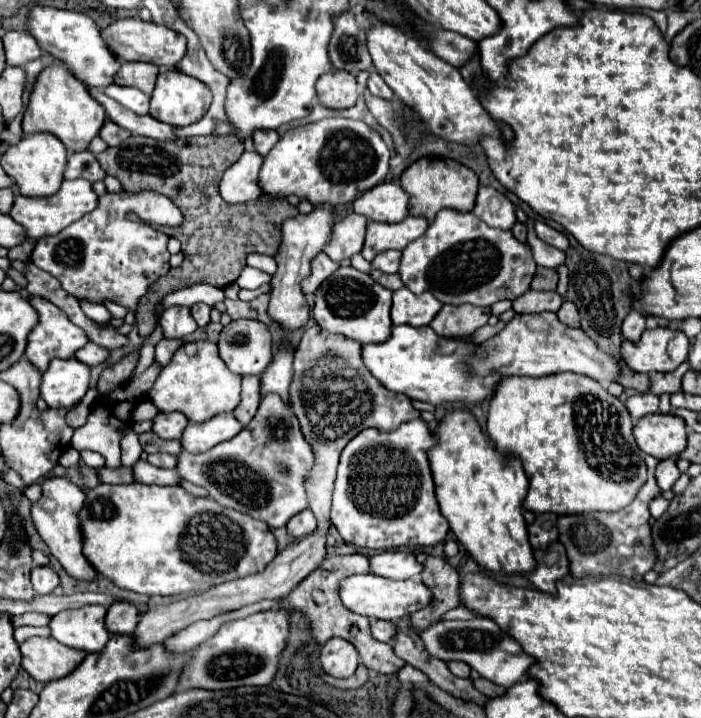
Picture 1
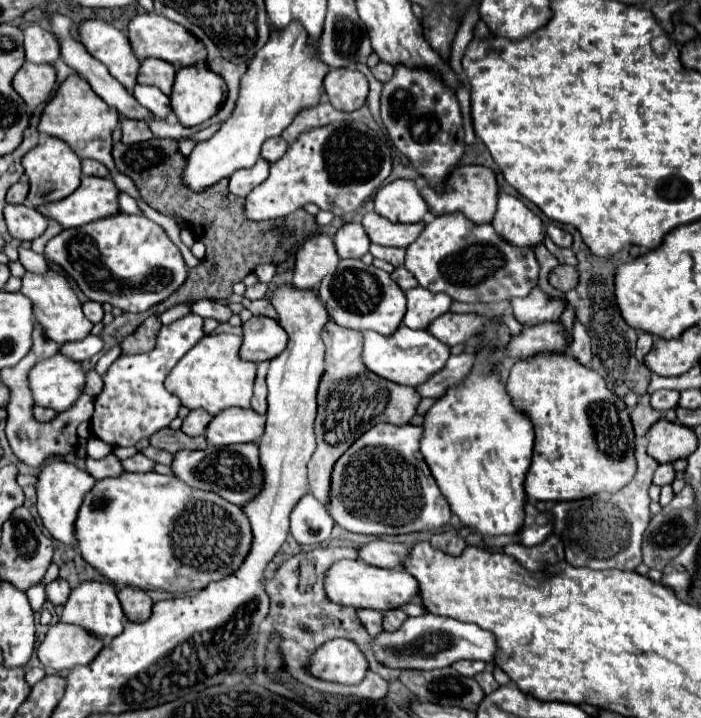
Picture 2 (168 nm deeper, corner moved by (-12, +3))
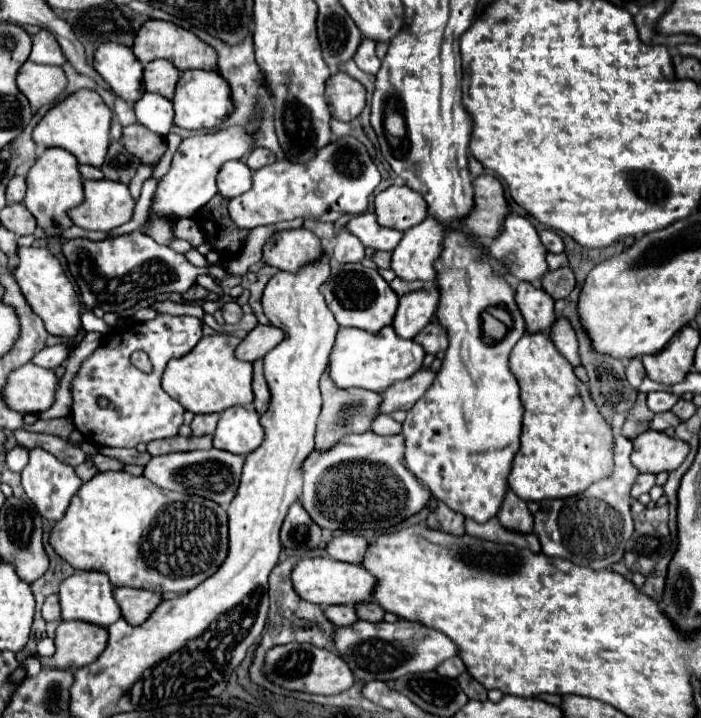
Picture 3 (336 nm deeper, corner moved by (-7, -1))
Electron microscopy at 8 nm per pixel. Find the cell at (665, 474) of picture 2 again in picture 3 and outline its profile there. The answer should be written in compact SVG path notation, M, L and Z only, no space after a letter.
M637 475L633 487L631 487L631 497L637 499L641 493L649 493L649 489L655 485L655 477L653 475Z

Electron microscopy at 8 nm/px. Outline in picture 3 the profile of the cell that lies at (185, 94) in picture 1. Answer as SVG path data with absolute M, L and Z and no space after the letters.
M185 71L177 83L175 125L183 129L215 129L233 113L233 99L229 83L217 71Z

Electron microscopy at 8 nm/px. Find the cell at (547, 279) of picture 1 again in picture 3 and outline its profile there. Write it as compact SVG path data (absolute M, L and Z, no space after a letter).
M561 267L561 269L555 269L555 271L549 271L543 281L543 291L553 297L555 301L557 299L565 299L573 287L575 287L575 275L571 271L571 267Z

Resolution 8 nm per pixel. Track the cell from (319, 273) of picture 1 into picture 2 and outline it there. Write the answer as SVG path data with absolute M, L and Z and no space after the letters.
M310 235L306 243L298 247L296 265L294 265L294 283L296 287L310 289L320 285L320 281L336 271L338 253L334 241L328 235Z

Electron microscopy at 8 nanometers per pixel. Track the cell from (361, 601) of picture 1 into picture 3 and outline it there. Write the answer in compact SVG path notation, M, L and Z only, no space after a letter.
M311 557L311 559L299 559L293 565L291 583L301 599L317 603L321 607L329 607L329 605L355 605L369 599L375 587L375 577L369 575L361 565L351 565L327 557Z

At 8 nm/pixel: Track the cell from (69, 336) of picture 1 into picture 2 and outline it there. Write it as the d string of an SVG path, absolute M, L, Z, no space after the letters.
M50 269L46 275L26 273L22 277L22 289L20 291L34 303L36 323L44 329L44 335L48 339L52 339L54 343L64 345L64 343L70 343L70 341L82 341L92 331L92 323L82 313L80 299L72 291L68 279L64 275L60 275L58 271Z

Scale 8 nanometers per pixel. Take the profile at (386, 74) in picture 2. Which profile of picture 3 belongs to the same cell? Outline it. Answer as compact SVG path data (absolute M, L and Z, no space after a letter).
M363 37L361 45L359 45L357 51L355 51L353 61L355 61L363 71L375 75L375 73L379 71L379 67L381 67L381 61L379 61L377 55L375 55L375 41Z

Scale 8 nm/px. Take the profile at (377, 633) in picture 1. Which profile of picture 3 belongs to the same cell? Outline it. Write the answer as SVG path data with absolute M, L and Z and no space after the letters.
M331 605L331 607L323 607L325 617L333 623L333 625L351 625L357 621L355 609L351 605Z

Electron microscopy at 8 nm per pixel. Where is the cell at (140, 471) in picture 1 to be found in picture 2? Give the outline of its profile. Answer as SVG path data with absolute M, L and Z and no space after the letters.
M136 453L134 457L130 459L124 459L124 471L132 471L132 473L148 473L148 471L154 471L156 463L148 457L144 457L142 453Z

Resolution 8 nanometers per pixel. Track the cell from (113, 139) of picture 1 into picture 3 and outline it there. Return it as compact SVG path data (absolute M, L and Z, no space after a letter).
M139 123L127 125L123 129L121 141L123 141L125 149L129 153L133 153L135 157L139 157L139 161L143 165L157 165L161 161L163 153L167 151L167 139L163 139L161 135L155 135L155 133L147 131Z

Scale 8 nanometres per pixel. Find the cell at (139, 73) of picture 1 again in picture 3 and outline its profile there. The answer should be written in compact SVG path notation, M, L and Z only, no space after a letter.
M165 59L151 61L145 65L145 71L143 71L145 89L149 93L159 93L167 99L173 99L173 91L179 81L179 75L181 75L179 69L171 61L165 61Z

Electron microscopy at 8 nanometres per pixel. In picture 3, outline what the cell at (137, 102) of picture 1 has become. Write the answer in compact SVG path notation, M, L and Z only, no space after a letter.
M145 93L135 103L135 115L143 127L163 137L167 137L173 127L173 103L155 93Z

